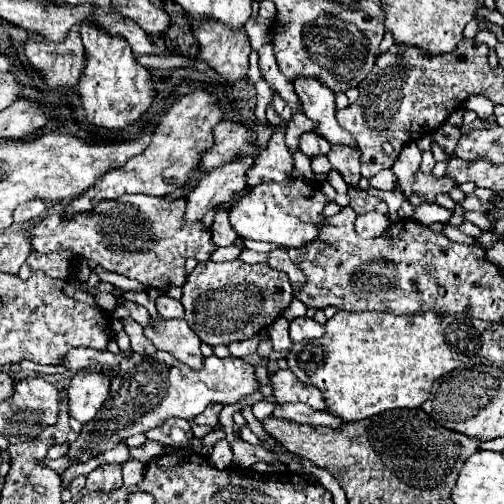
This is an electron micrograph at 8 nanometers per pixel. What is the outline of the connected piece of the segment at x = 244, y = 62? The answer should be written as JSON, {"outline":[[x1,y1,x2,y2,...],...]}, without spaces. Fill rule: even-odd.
{"outline":[[193,20,191,24,193,34,199,42,201,60,205,60,231,84,243,80,249,70,251,54,251,44,245,28,239,28,239,32,231,32,231,28,215,24,215,20,203,20,203,24,195,24]]}

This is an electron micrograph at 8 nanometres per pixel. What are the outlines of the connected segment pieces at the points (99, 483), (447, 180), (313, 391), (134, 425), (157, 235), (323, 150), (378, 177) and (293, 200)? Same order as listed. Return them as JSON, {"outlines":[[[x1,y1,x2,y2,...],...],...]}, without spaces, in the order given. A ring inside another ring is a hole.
{"outlines":[[[103,464,99,468,95,468,89,476,87,476,87,484,81,490,81,496,85,496,87,492,111,492,123,486,121,480,121,466,119,464]],[[417,170,415,172,415,180,413,180,413,192,423,196,427,204,433,204,437,194,449,194,455,186,457,186,457,182,451,180,451,176,437,178,431,172,427,174,423,170]],[[289,368,277,370,269,378,273,382,273,394,275,394,279,404,283,404,283,402,303,402,303,404,309,404,315,410,327,410,323,394,315,386,299,382,299,378]],[[155,352,151,356,133,354,133,358,121,362,117,376,111,380,107,400,93,422,85,424,77,440,69,444,67,456,77,462,85,462,95,454,117,446,121,438,161,426,167,418,179,416,191,420,211,402,235,404,255,390,259,390,255,366,243,362,241,358,209,356,203,370,191,370,187,364,179,364,179,360,167,352]],[[131,194,119,200,101,200,91,212,79,212,75,216,51,214,37,222,33,232,33,250,41,254,69,250,85,260,95,260,109,272,123,274,141,282,143,286,167,290,173,286,183,286,187,280,185,260,195,258,199,262,209,260,215,252,211,228,203,220,187,224,183,220,183,210,187,198,167,198,167,196,143,196]],[[315,130,303,132,299,138,299,148,307,154,307,156,317,156,317,154,327,154,331,144,327,144,327,140,323,140,321,136,315,136]],[[383,170,383,172,379,172,379,174,375,174,371,180,369,180,369,184,373,186,373,188,377,188,377,190,393,190,395,188,395,174,391,172,391,170]],[[289,180,280,183,270,181,255,186,249,194,241,196,229,214,229,222,235,228,235,232,243,238,251,238,259,242,273,242,283,248,303,248,311,244,319,236,321,226,325,226,325,216,321,214,325,204,329,204,329,198,323,192,291,192]]]}

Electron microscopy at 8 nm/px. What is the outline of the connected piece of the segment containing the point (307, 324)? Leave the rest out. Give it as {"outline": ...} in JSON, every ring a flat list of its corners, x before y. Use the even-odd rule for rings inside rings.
{"outline":[[295,318,291,322,291,340,299,342,299,340,311,340,311,338,319,338,323,336,323,326,319,322,315,322,313,318]]}

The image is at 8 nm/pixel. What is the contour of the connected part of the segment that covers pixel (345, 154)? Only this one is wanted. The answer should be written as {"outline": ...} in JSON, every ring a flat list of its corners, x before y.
{"outline":[[335,144,329,152,331,166,339,170,347,184,357,184,361,178,361,152,357,148,343,148,343,144]]}

